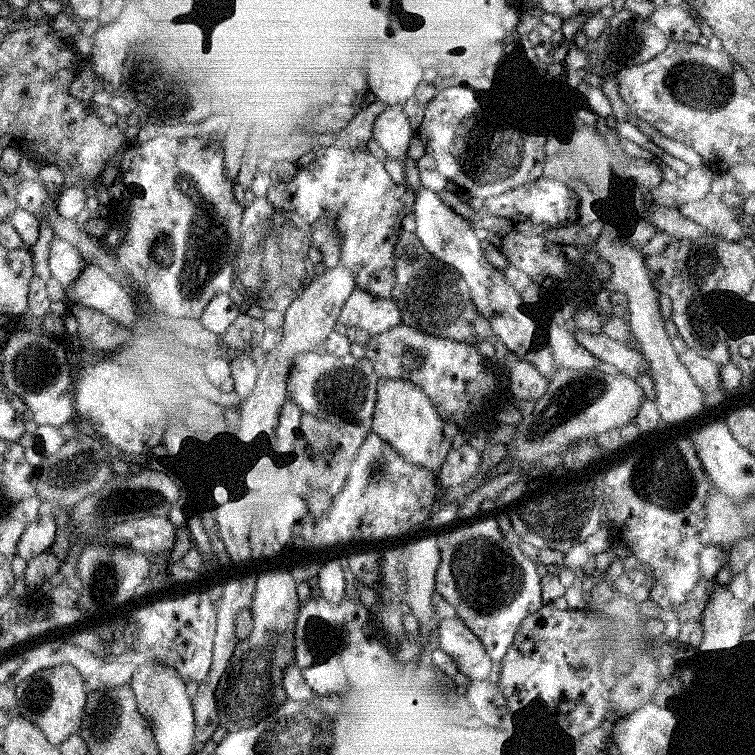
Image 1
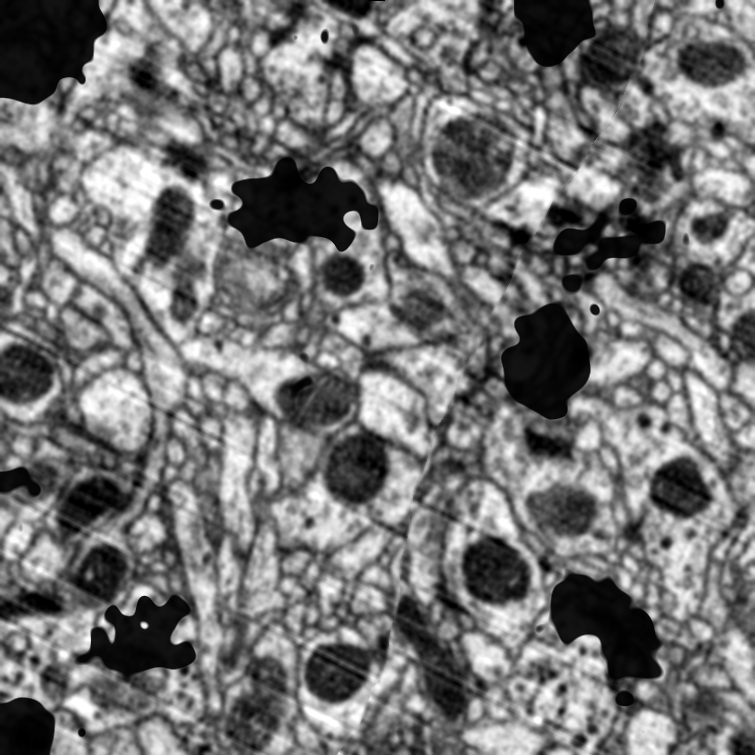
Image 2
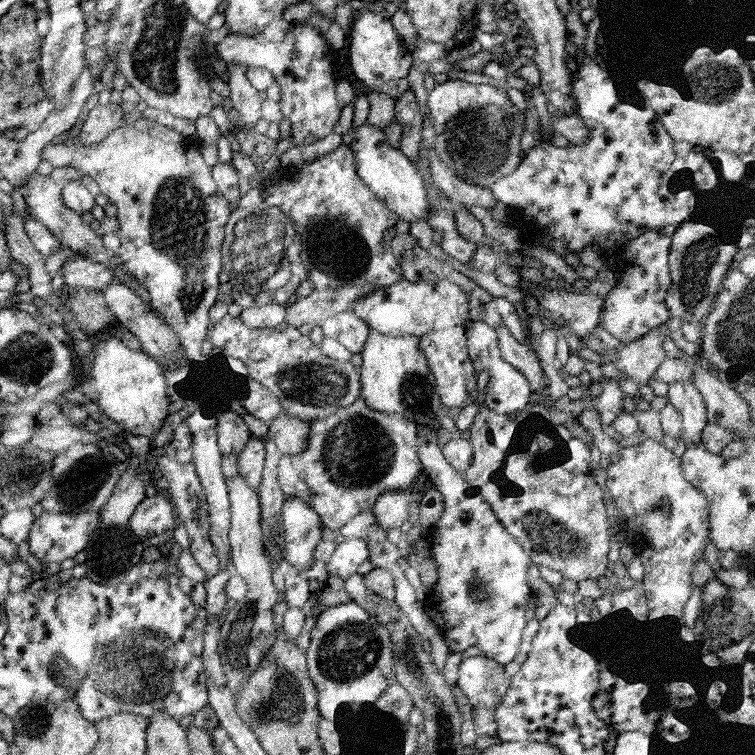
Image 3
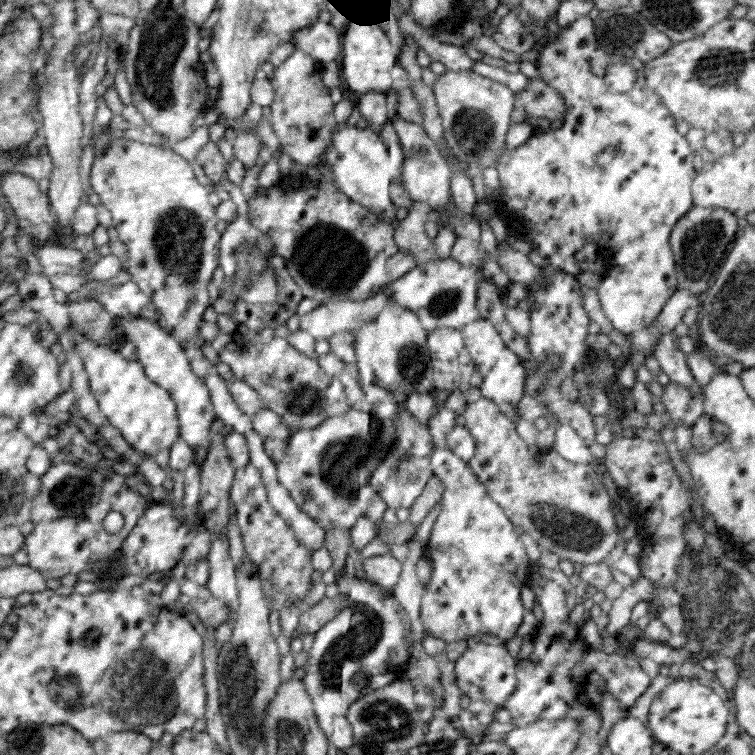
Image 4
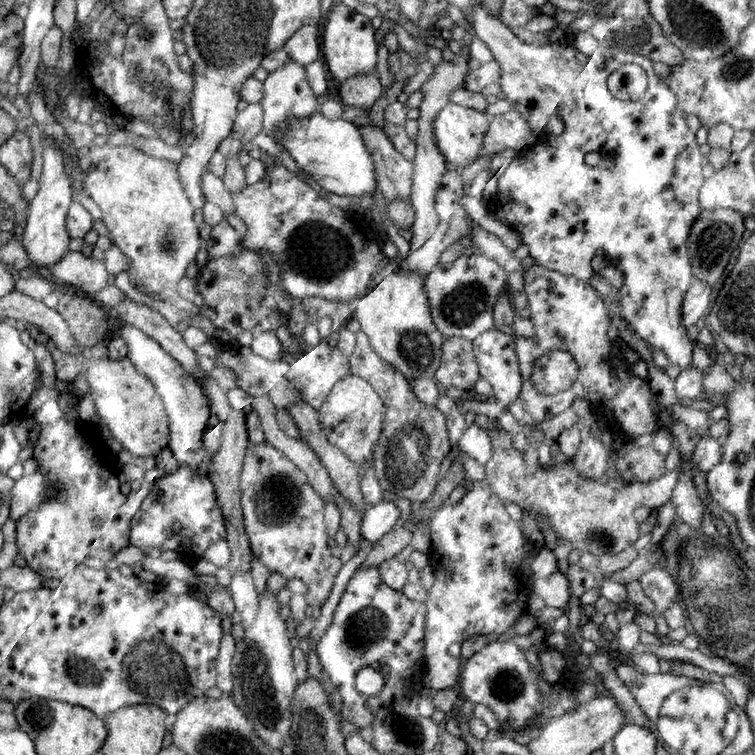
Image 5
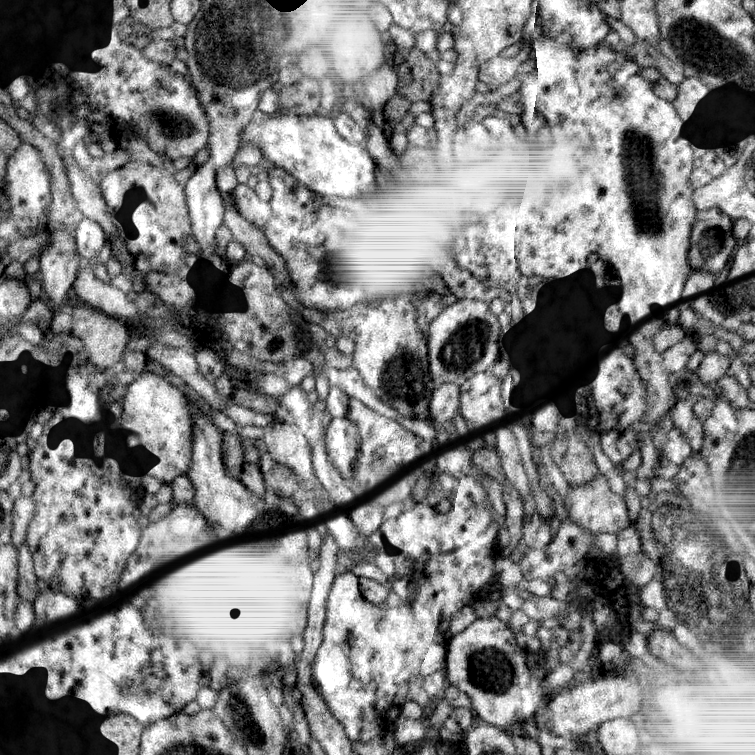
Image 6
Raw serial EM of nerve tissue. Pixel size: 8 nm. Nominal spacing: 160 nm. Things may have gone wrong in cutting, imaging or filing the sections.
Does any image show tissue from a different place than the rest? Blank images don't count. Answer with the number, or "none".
none

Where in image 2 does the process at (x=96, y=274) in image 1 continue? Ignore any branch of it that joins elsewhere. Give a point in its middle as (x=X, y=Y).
(x=90, y=300)

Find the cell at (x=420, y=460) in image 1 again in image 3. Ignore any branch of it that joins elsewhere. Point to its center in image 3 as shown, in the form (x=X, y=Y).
(x=396, y=379)

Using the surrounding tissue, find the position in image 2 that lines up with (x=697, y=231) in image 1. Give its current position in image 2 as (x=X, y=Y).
(x=700, y=201)

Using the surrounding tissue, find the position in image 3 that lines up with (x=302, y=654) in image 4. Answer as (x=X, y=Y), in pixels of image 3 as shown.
(x=303, y=639)

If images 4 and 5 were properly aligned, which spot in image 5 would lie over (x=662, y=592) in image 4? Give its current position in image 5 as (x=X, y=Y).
(x=673, y=595)

